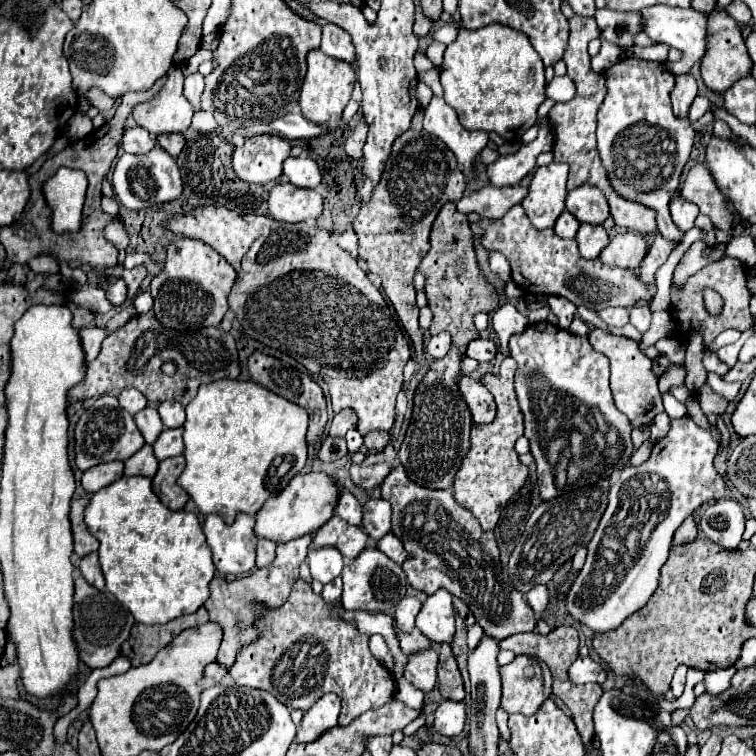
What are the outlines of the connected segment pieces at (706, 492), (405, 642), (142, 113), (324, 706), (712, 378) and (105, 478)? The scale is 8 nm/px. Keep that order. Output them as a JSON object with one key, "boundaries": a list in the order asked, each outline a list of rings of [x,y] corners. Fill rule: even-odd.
{"boundaries":[[[[681,417],[671,421],[671,429],[667,437],[659,439],[653,445],[651,457],[639,467],[625,467],[619,477],[611,483],[609,503],[603,513],[603,521],[595,531],[591,543],[587,545],[587,561],[579,571],[577,579],[573,581],[567,597],[565,597],[565,611],[567,615],[589,627],[593,633],[605,633],[617,629],[631,613],[639,611],[659,583],[659,571],[667,561],[673,533],[677,527],[705,501],[721,499],[725,495],[725,481],[713,467],[713,457],[717,455],[719,443],[693,423],[691,417]]],[[[399,629],[397,631],[397,637],[399,637],[399,643],[401,643],[401,649],[403,653],[417,653],[421,649],[431,649],[435,647],[435,643],[431,639],[427,639],[419,629],[413,629],[411,633],[401,633]]],[[[179,65],[169,69],[169,79],[159,95],[133,109],[133,119],[153,137],[163,133],[183,133],[191,125],[193,105],[183,95],[183,73]]],[[[335,693],[323,695],[319,701],[315,701],[315,705],[303,715],[303,721],[297,729],[297,741],[309,743],[315,737],[319,737],[319,733],[323,733],[325,729],[335,727],[339,709],[341,709],[341,701]]],[[[709,373],[707,383],[711,385],[711,389],[713,389],[717,395],[721,395],[721,397],[723,397],[725,401],[729,401],[729,403],[737,397],[737,391],[739,391],[739,387],[741,387],[741,383],[725,383],[725,381],[721,381],[721,377],[715,375],[715,373]]],[[[111,461],[111,463],[101,463],[95,465],[93,469],[87,469],[83,473],[81,485],[87,493],[95,493],[101,487],[107,487],[109,483],[117,481],[119,477],[123,477],[123,463],[121,461]]]]}

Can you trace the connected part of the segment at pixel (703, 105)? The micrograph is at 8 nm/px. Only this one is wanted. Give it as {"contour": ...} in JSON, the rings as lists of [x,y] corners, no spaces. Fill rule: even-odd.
{"contour":[[[695,97],[695,101],[693,101],[693,105],[691,105],[691,109],[689,109],[689,121],[691,123],[695,123],[707,109],[709,109],[709,105],[711,105],[711,101],[707,99],[707,97]]]}

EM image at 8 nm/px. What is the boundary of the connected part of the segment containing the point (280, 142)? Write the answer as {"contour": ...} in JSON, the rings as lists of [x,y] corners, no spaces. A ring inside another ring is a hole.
{"contour":[[[255,135],[245,139],[243,147],[237,147],[231,155],[231,163],[233,163],[233,171],[241,181],[247,183],[269,183],[273,179],[277,179],[281,175],[281,165],[283,161],[289,157],[289,141],[279,137],[279,135]]]}

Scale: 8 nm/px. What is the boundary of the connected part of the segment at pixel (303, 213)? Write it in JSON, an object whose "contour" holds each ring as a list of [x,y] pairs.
{"contour":[[[279,183],[269,193],[269,213],[285,223],[317,219],[323,211],[323,199],[315,189],[301,189],[291,183]]]}

